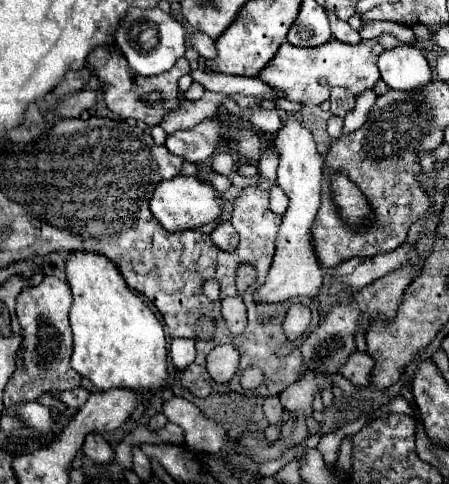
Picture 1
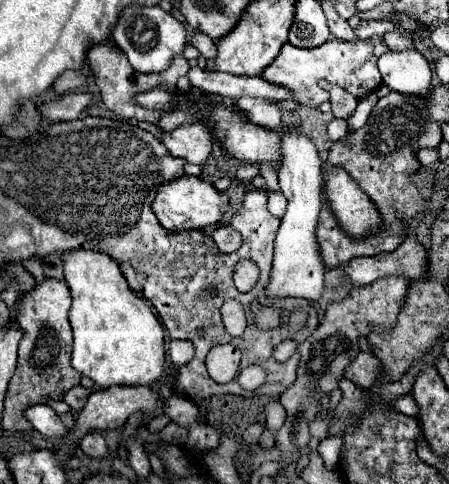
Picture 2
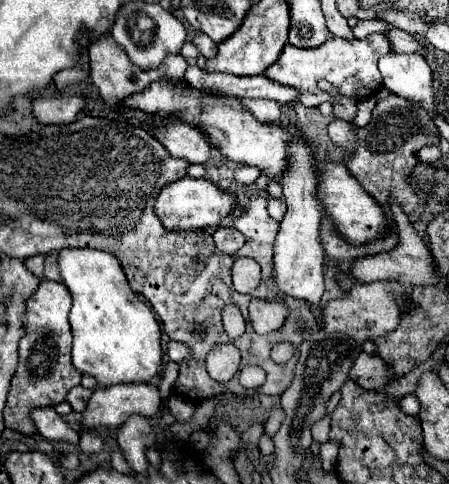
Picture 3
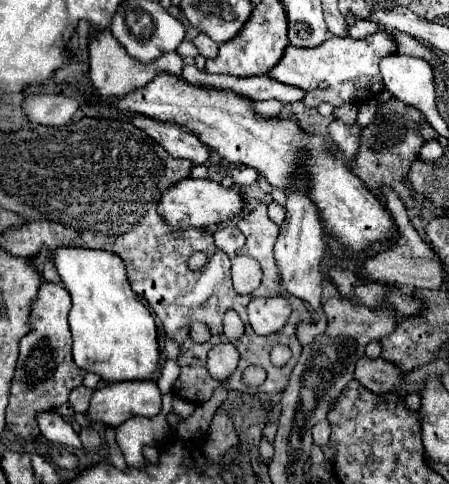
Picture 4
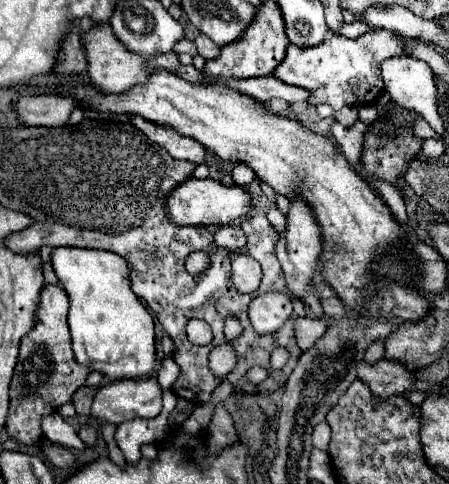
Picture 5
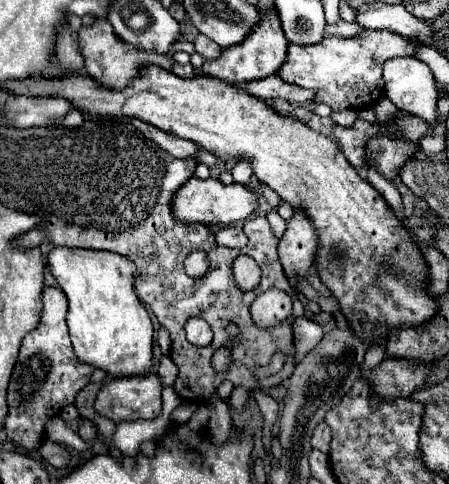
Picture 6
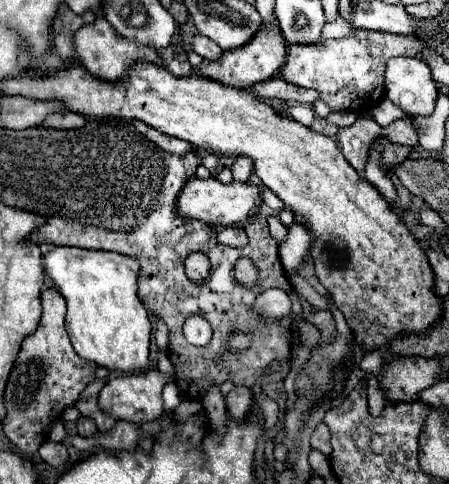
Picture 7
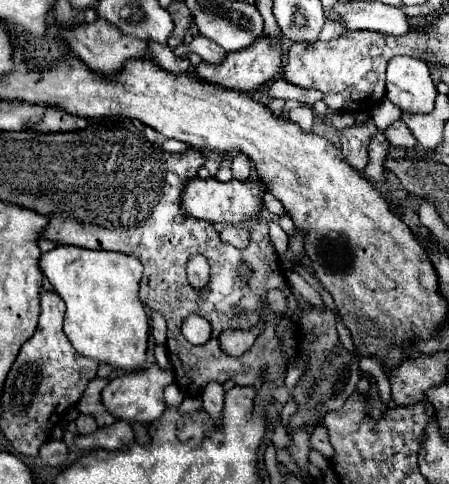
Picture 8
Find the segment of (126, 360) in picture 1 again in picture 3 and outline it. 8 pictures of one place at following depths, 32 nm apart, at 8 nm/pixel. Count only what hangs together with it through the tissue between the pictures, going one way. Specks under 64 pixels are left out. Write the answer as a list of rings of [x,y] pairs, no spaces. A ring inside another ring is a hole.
[[[66,248],[60,252],[58,266],[72,294],[74,368],[96,378],[100,386],[156,382],[162,374],[162,330],[150,306],[130,290],[120,262],[104,250]]]

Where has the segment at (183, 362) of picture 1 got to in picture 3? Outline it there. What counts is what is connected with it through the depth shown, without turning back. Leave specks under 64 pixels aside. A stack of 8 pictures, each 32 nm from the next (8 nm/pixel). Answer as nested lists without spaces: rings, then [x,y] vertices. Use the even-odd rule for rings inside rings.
[[[168,342],[168,356],[172,362],[180,364],[182,360],[188,358],[188,344],[180,344],[180,342]]]

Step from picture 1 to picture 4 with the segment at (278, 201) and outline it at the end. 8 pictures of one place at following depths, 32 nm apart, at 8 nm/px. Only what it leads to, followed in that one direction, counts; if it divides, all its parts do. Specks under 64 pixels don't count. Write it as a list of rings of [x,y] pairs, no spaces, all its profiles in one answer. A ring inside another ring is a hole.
[[[270,202],[268,204],[268,216],[276,222],[276,224],[282,224],[282,220],[284,220],[284,216],[286,216],[286,206],[282,206],[282,204],[278,204],[278,202]]]

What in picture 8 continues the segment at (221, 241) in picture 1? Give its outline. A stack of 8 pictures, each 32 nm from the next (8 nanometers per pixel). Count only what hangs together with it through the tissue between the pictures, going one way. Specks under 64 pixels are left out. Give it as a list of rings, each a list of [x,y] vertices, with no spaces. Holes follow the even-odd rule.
[[[224,226],[220,230],[220,240],[236,246],[236,248],[246,248],[250,242],[250,234],[244,226]]]

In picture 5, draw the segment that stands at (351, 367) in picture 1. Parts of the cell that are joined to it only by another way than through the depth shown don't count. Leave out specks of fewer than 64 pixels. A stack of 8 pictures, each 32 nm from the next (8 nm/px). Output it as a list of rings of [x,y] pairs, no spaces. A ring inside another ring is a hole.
[[[380,358],[374,364],[360,362],[358,368],[358,380],[366,382],[374,396],[388,398],[394,394],[408,394],[408,388],[412,384],[412,372],[406,370],[402,364]]]

